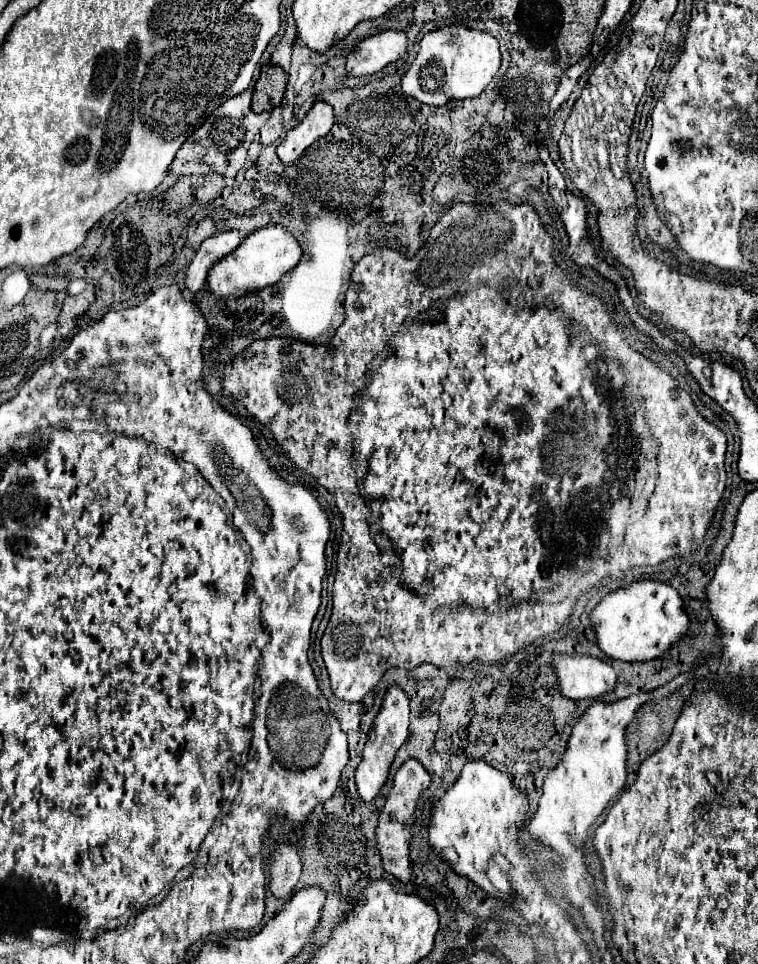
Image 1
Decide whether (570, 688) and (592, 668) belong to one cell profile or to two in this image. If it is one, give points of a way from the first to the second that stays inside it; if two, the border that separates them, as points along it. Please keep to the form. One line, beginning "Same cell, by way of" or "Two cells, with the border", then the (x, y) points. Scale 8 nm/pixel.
Same cell, by way of (584, 683)

